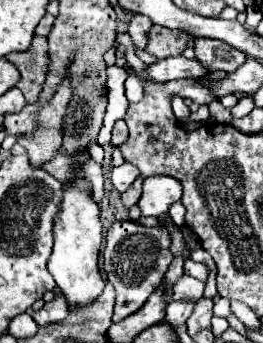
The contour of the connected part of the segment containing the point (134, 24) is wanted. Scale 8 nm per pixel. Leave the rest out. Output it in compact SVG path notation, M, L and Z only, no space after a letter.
M132 16L128 22L128 34L132 36L132 42L140 48L146 44L146 30L152 26L152 20L146 16Z

